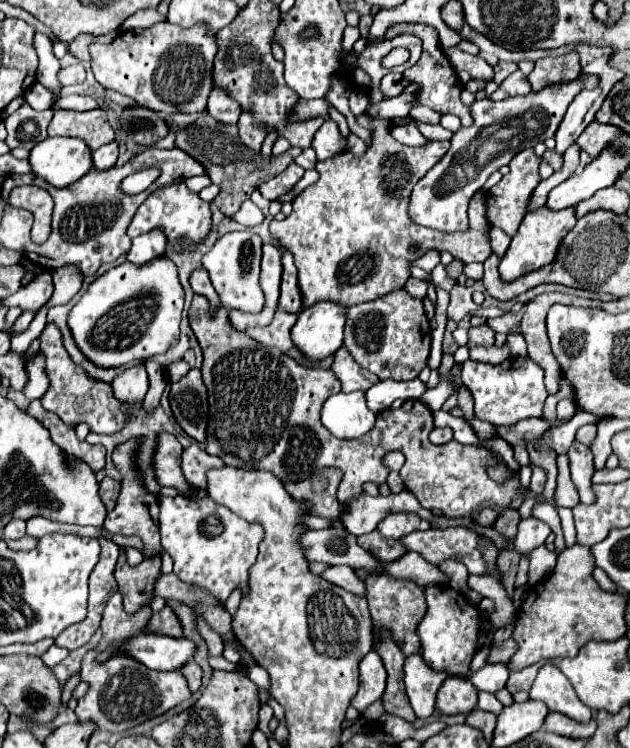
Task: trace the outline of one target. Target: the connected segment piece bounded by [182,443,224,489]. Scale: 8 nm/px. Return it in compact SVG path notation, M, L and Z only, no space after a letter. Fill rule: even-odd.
M190 445L184 449L182 453L182 471L184 477L190 485L198 485L198 487L206 487L206 471L212 467L220 467L224 465L220 461L220 457L212 457L208 455L200 445Z

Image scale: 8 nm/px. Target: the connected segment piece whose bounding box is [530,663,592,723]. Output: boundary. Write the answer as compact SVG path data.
M546 663L530 689L530 699L544 701L550 711L560 711L574 721L590 721L592 709L586 707L578 697L566 675L552 663Z

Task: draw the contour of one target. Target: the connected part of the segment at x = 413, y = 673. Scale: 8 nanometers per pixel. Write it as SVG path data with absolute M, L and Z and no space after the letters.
M420 655L406 657L404 673L406 673L404 679L406 693L416 717L428 719L436 709L436 693L444 679L448 677L448 673L436 673L434 669L428 669Z

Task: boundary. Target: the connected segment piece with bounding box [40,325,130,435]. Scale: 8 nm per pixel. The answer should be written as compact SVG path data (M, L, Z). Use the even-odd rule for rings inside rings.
M46 325L46 329L42 331L40 351L46 353L46 371L50 377L50 389L42 397L42 407L46 411L56 413L66 425L72 425L72 427L78 423L86 423L92 433L110 435L124 427L130 407L120 405L120 401L116 401L112 387L108 383L90 379L80 367L72 363L66 349L62 347L62 337L56 325Z

